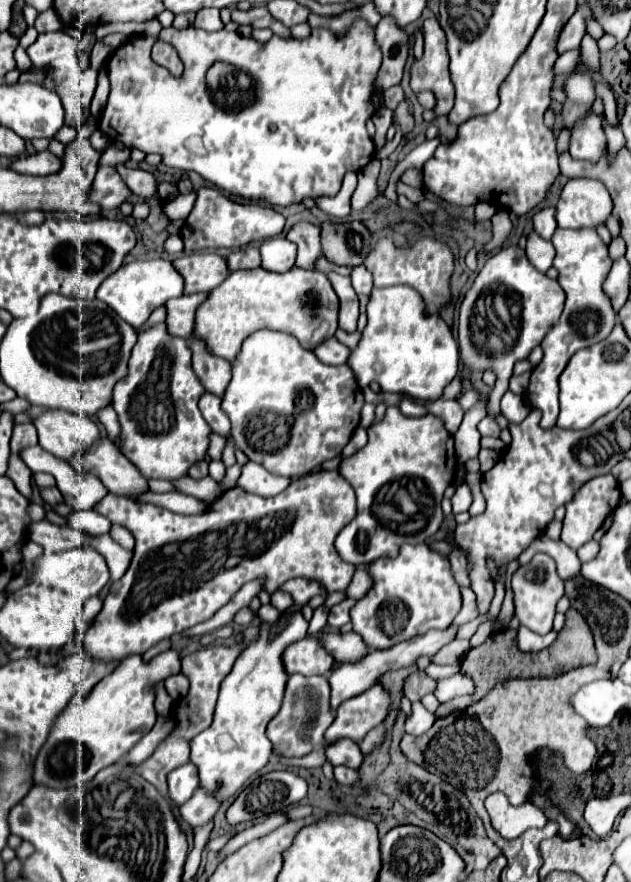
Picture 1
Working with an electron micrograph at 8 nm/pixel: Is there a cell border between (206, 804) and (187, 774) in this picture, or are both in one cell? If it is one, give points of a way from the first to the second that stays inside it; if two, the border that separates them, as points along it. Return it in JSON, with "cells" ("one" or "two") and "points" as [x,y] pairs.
{"cells":"two","points":[[179,806],[186,803],[200,786]]}

